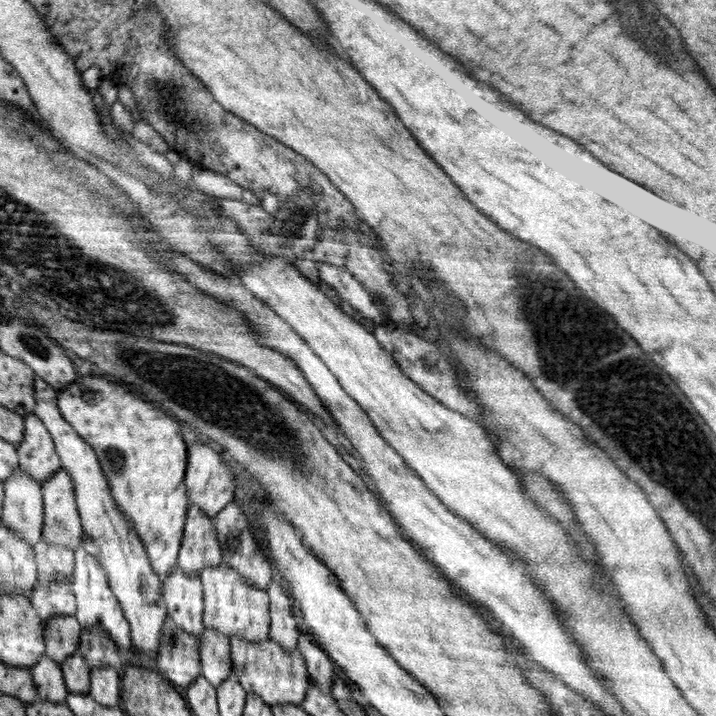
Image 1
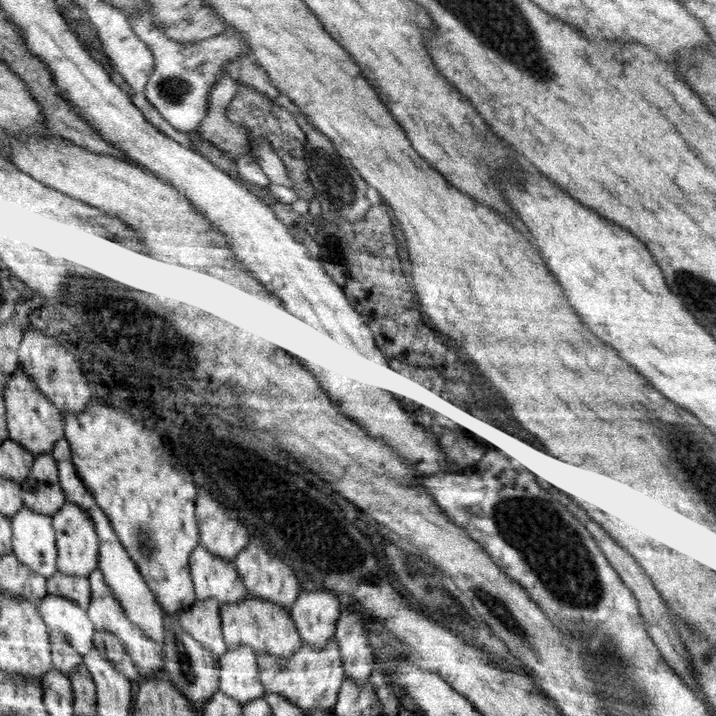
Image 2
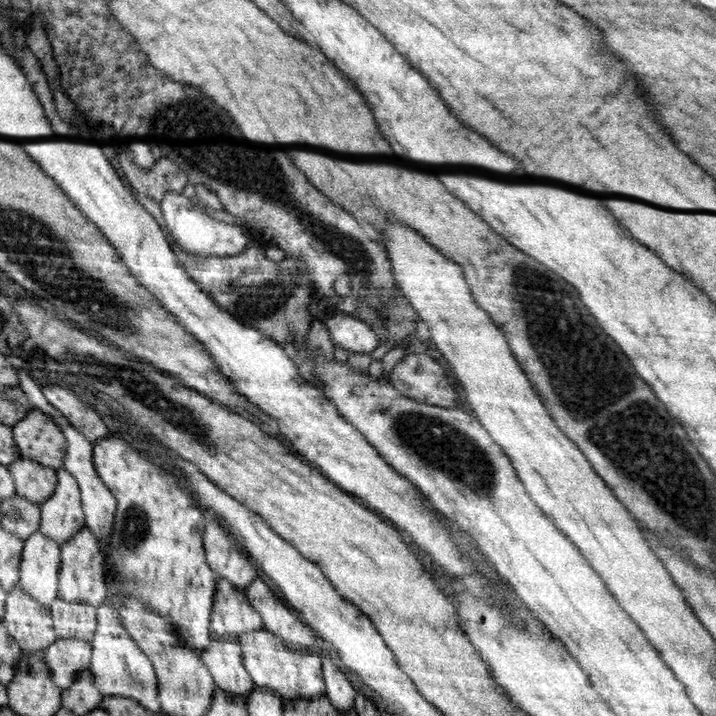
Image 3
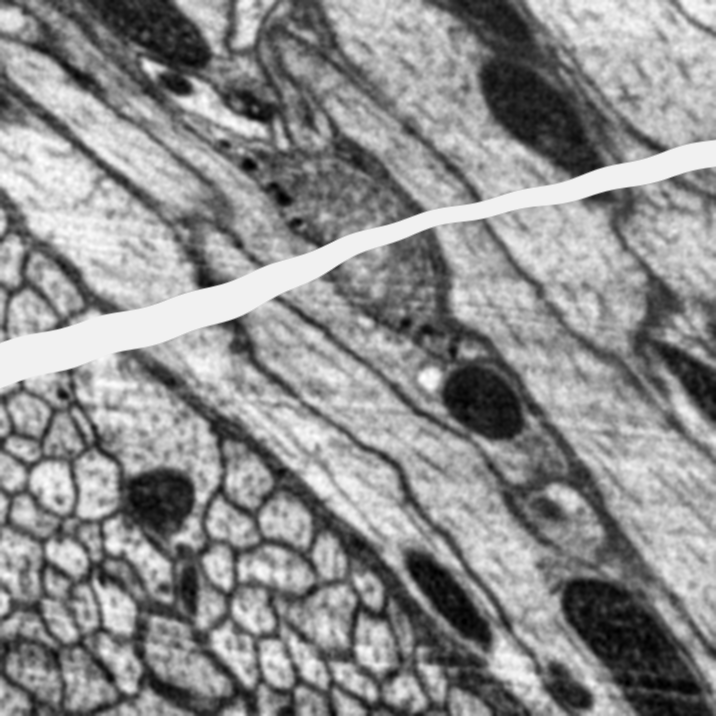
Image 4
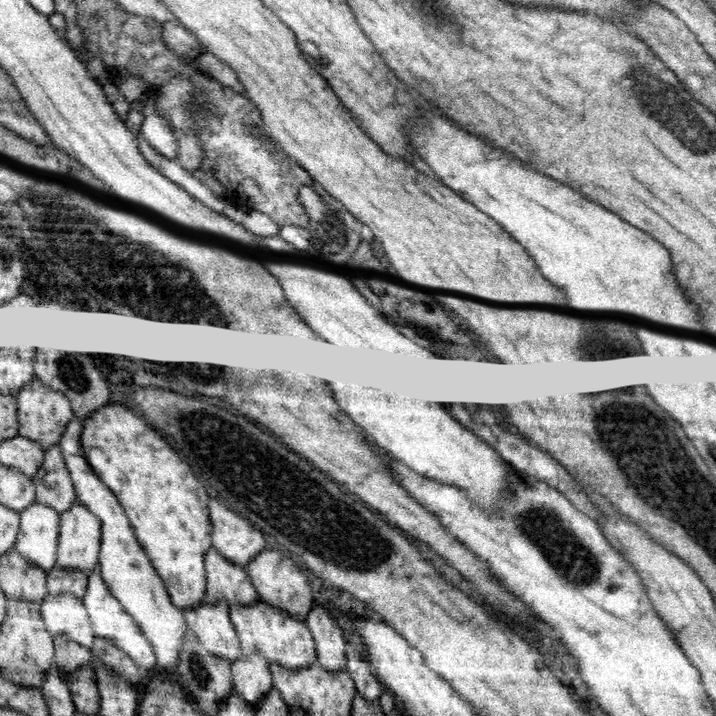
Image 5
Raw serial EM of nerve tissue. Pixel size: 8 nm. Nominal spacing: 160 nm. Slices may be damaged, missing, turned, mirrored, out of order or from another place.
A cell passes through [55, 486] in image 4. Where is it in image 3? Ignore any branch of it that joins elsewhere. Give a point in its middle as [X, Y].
[41, 561]

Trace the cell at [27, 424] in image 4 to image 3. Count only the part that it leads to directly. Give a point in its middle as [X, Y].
[34, 482]

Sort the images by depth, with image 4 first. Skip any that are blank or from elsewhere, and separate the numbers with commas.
4, 2, 5, 1, 3

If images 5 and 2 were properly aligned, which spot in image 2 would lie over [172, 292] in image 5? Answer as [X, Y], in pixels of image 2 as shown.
[157, 342]

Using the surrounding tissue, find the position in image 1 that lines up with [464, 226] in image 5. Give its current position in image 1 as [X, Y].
[438, 185]

